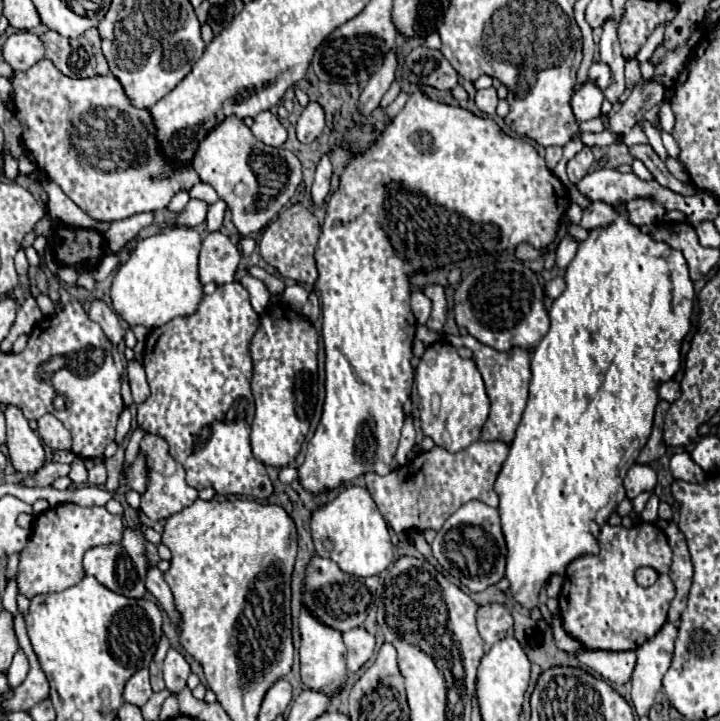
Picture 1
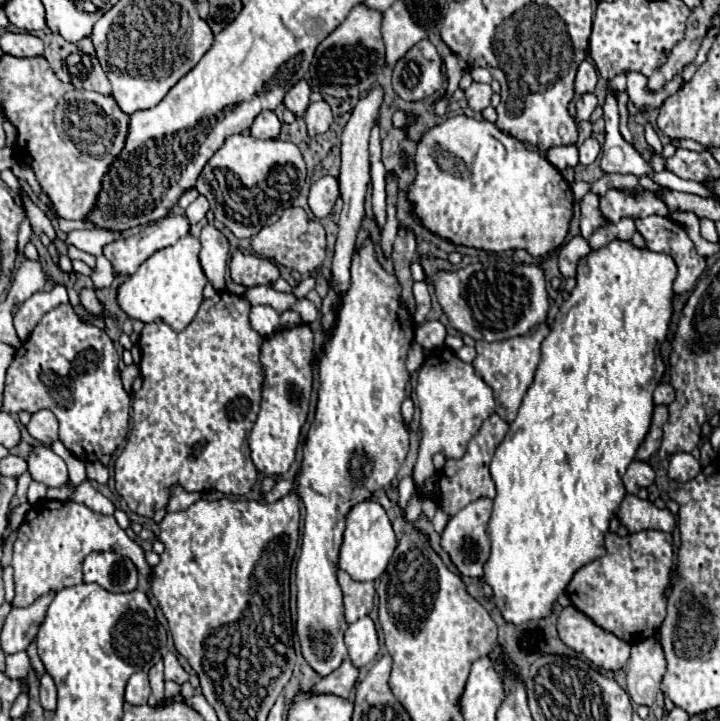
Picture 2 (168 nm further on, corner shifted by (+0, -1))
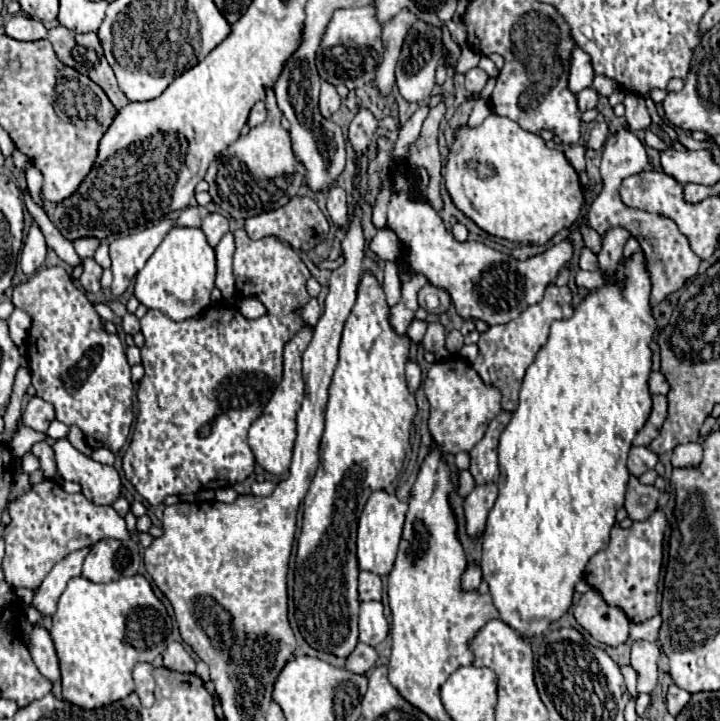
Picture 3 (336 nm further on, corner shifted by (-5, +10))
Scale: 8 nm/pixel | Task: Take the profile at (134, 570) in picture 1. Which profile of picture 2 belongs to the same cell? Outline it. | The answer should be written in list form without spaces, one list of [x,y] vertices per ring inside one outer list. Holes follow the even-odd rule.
[[[92,552],[84,560],[84,582],[94,582],[108,592],[132,592],[138,570],[130,558],[116,552]]]

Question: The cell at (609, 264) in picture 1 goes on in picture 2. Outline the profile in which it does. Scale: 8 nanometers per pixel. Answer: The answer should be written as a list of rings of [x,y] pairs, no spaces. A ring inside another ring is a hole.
[[[614,240],[608,246],[600,250],[592,250],[586,258],[578,264],[578,276],[576,276],[576,288],[572,290],[570,298],[560,306],[550,334],[542,342],[542,360],[538,364],[536,376],[532,386],[528,388],[522,406],[518,410],[518,416],[510,424],[510,430],[506,432],[504,440],[496,448],[496,454],[490,464],[492,480],[496,484],[496,498],[494,498],[494,510],[488,520],[488,538],[490,538],[490,556],[484,564],[484,582],[492,588],[492,598],[496,608],[502,612],[504,620],[508,624],[522,624],[530,620],[548,618],[552,612],[552,604],[558,600],[558,596],[566,590],[576,570],[580,570],[584,564],[602,558],[606,554],[604,548],[604,534],[608,532],[610,518],[618,512],[618,506],[622,498],[626,496],[622,476],[628,468],[628,464],[634,460],[634,454],[638,446],[642,444],[644,436],[648,434],[650,420],[652,420],[652,392],[658,386],[666,366],[662,362],[662,356],[656,356],[656,346],[660,346],[666,340],[670,318],[672,318],[672,280],[676,278],[676,264],[670,256],[648,252],[634,248],[630,242]]]

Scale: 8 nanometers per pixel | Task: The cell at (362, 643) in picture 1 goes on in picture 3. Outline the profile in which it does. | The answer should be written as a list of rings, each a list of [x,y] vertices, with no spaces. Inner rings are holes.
[[[381,601],[361,603],[359,611],[359,641],[377,647],[389,633],[387,619],[383,615]]]

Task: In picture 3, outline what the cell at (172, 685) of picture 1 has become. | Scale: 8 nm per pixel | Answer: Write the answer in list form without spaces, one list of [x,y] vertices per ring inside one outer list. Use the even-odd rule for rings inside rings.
[[[177,641],[167,645],[167,649],[163,653],[163,665],[171,671],[177,671],[177,673],[195,673],[195,661],[183,649],[183,645]]]

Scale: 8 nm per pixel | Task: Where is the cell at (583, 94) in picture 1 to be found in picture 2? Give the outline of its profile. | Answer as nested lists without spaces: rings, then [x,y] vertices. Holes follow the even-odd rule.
[[[582,94],[580,98],[576,98],[576,118],[588,120],[596,106],[598,106],[598,100],[594,94]]]

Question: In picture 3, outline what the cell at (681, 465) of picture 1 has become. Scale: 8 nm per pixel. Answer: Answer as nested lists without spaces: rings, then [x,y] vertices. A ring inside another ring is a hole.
[[[699,443],[677,445],[673,451],[673,467],[697,467],[703,459],[703,447]]]

